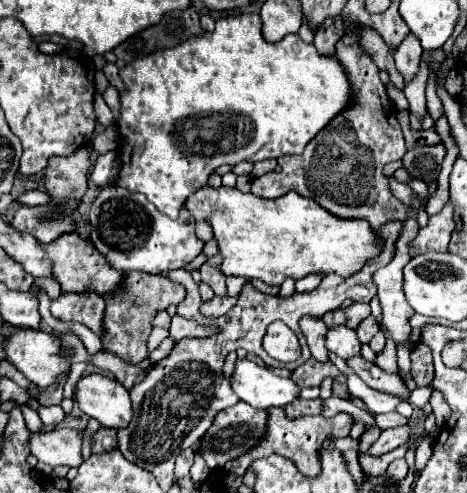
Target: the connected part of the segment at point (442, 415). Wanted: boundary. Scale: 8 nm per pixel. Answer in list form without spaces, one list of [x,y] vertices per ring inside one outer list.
[[[432,389],[432,397],[430,397],[430,405],[432,405],[432,411],[436,415],[436,423],[438,425],[444,425],[446,419],[450,417],[450,407],[448,403],[444,401],[442,393],[438,389]]]

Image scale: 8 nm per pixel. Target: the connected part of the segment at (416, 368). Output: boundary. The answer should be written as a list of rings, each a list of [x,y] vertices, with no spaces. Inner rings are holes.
[[[418,343],[414,353],[410,355],[412,359],[412,379],[416,383],[416,387],[426,387],[432,383],[432,373],[434,373],[434,363],[432,363],[432,351]]]

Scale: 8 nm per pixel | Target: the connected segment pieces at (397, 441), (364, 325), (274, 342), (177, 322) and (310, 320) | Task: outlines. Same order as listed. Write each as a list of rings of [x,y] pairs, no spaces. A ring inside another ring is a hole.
[[[408,423],[404,427],[394,427],[394,429],[384,429],[380,439],[368,449],[372,455],[384,455],[388,451],[394,451],[396,447],[408,443],[414,437],[414,429],[416,425]]]
[[[370,315],[370,317],[366,317],[358,327],[356,327],[356,333],[358,333],[358,339],[362,341],[362,343],[368,343],[376,333],[380,331],[380,325],[378,325],[378,321]]]
[[[272,323],[264,335],[264,349],[274,359],[280,361],[296,361],[300,357],[300,343],[292,329],[284,323]]]
[[[174,315],[172,317],[172,323],[170,323],[170,339],[172,341],[180,341],[184,337],[206,337],[210,333],[214,333],[216,329],[210,329],[210,327],[200,327],[196,321],[192,319],[184,319],[180,315]]]
[[[302,317],[300,319],[300,329],[308,341],[308,347],[312,351],[312,357],[318,361],[328,361],[328,349],[324,345],[324,335],[326,335],[326,325],[318,317]]]

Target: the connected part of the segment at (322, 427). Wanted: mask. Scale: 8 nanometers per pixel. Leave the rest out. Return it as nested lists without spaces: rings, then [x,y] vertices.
[[[272,407],[272,409],[268,409],[268,429],[266,429],[264,437],[260,439],[260,443],[254,445],[248,453],[244,453],[244,457],[236,457],[236,461],[228,461],[228,465],[224,469],[228,473],[234,473],[234,475],[244,475],[252,461],[256,461],[260,457],[266,457],[266,455],[272,455],[272,453],[278,453],[278,455],[290,457],[304,475],[314,477],[314,475],[320,473],[318,449],[320,449],[320,445],[322,445],[326,435],[333,434],[335,437],[346,437],[349,435],[353,423],[354,419],[347,413],[339,413],[333,418],[325,418],[322,415],[318,415],[318,417],[288,419],[284,409]]]

